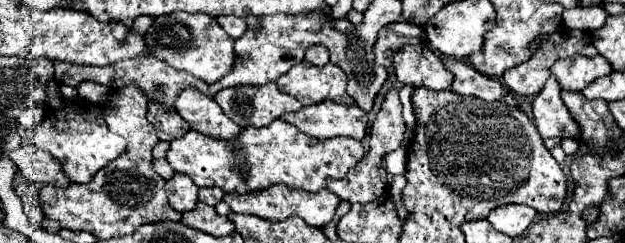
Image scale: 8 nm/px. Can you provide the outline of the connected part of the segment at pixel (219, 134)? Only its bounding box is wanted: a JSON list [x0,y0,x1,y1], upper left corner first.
[175,88,241,140]

